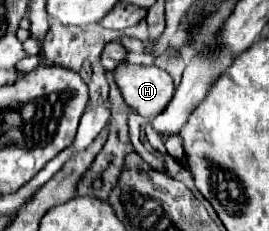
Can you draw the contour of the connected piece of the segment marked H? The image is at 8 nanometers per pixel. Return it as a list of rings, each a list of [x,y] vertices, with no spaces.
[[[129,62],[117,68],[117,86],[125,102],[145,118],[159,116],[175,94],[175,84],[165,70]]]

